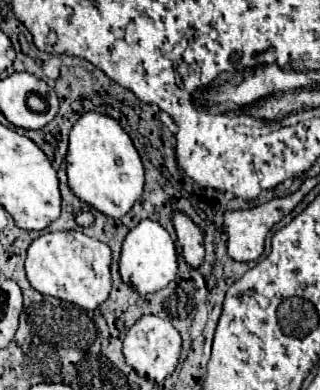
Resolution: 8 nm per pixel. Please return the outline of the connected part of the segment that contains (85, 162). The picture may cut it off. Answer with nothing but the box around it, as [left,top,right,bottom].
[66,113,144,219]

